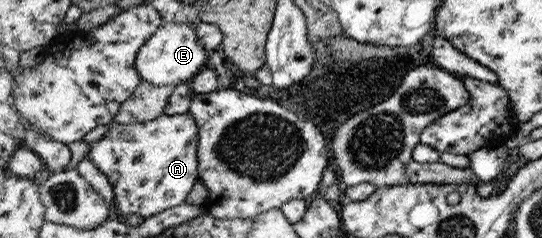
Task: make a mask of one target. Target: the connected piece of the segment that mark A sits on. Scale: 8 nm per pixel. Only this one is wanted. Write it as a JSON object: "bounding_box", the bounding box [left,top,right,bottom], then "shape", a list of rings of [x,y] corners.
{"bounding_box":[86,112,201,221],"shape":[[[192,112],[178,115],[164,114],[152,121],[128,125],[114,122],[104,139],[92,143],[92,148],[86,158],[92,158],[97,167],[115,185],[117,211],[121,213],[123,221],[136,214],[148,219],[163,211],[184,205],[188,195],[196,187],[196,183],[201,181],[200,138],[200,126]]]}

